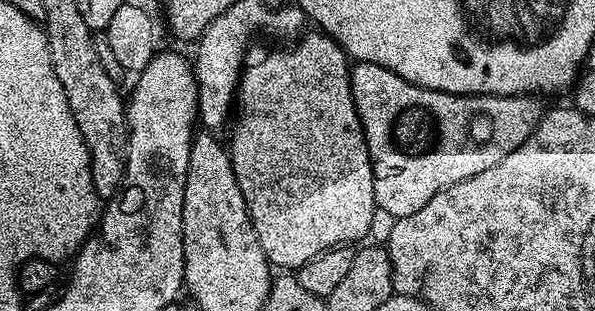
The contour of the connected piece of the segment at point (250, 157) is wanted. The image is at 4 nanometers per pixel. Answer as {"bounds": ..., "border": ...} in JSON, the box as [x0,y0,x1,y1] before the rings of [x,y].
{"bounds":[227,32,377,272],"border":[[[305,32],[300,35],[286,50],[273,50],[266,58],[261,58],[257,63],[246,65],[244,67],[241,81],[237,83],[237,93],[235,95],[235,122],[237,118],[237,127],[233,130],[233,139],[228,139],[227,149],[229,152],[229,159],[233,165],[233,171],[235,172],[235,180],[239,180],[239,192],[243,192],[243,200],[247,204],[247,212],[251,216],[251,224],[255,228],[255,236],[259,236],[259,244],[263,244],[263,252],[267,256],[270,267],[277,268],[282,266],[280,269],[285,272],[295,272],[303,264],[307,264],[307,260],[311,260],[311,256],[319,256],[319,252],[327,252],[331,248],[336,246],[348,246],[350,244],[357,244],[362,241],[368,235],[369,229],[371,228],[371,212],[375,212],[377,207],[377,201],[375,200],[375,188],[373,187],[373,165],[369,159],[369,149],[365,143],[365,133],[361,127],[361,121],[359,120],[359,112],[355,108],[353,103],[353,97],[351,96],[351,80],[349,79],[349,71],[351,69],[350,59],[347,57],[345,50],[340,46],[334,38],[330,38],[328,34],[324,32],[313,32],[317,34],[309,34]]]}

